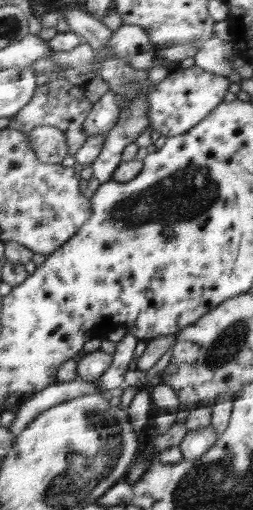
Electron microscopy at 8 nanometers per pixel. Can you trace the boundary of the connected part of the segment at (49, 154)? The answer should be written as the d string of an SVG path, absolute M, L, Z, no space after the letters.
M40 125L29 131L28 136L42 163L60 164L69 154L66 135L60 129Z

